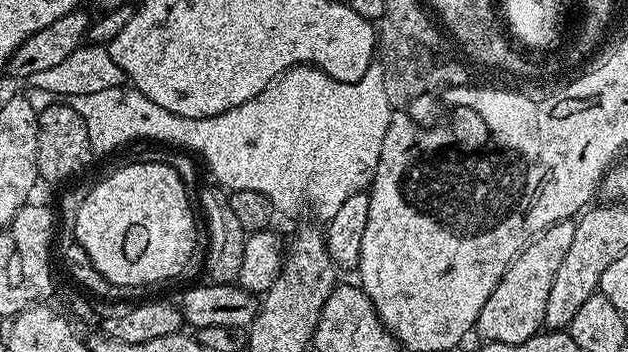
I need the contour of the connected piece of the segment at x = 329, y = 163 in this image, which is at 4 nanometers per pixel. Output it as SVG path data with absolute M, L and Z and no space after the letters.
M309 63L293 66L262 93L255 95L255 99L214 117L175 115L159 107L159 103L151 103L147 95L128 84L110 87L93 95L75 95L68 98L67 103L79 111L83 123L87 123L87 139L94 154L113 153L120 145L129 145L132 141L166 141L169 145L198 153L209 164L218 186L229 191L259 191L271 199L278 214L301 213L305 205L309 205L321 223L327 223L343 202L362 192L372 182L373 174L377 172L379 151L383 151L383 135L387 135L391 106L385 94L385 72L380 64L370 65L363 79L358 81L328 77L323 70L313 67Z

